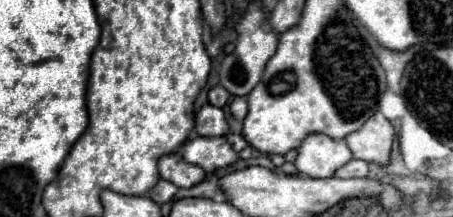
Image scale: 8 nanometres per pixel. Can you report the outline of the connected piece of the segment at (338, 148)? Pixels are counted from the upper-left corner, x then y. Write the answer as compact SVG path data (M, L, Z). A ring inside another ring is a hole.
M316 132L308 134L296 152L296 170L310 178L328 178L352 160L352 152L344 140L334 140Z

